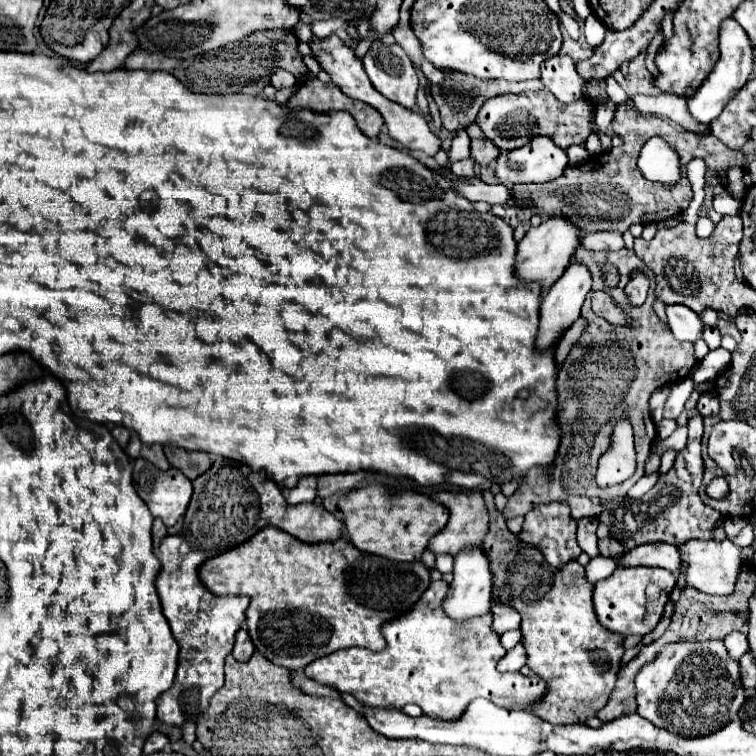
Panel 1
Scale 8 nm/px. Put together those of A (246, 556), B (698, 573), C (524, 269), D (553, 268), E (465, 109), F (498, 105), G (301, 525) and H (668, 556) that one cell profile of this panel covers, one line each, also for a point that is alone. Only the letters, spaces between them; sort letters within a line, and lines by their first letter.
A
B
C D
E
F
G
H

